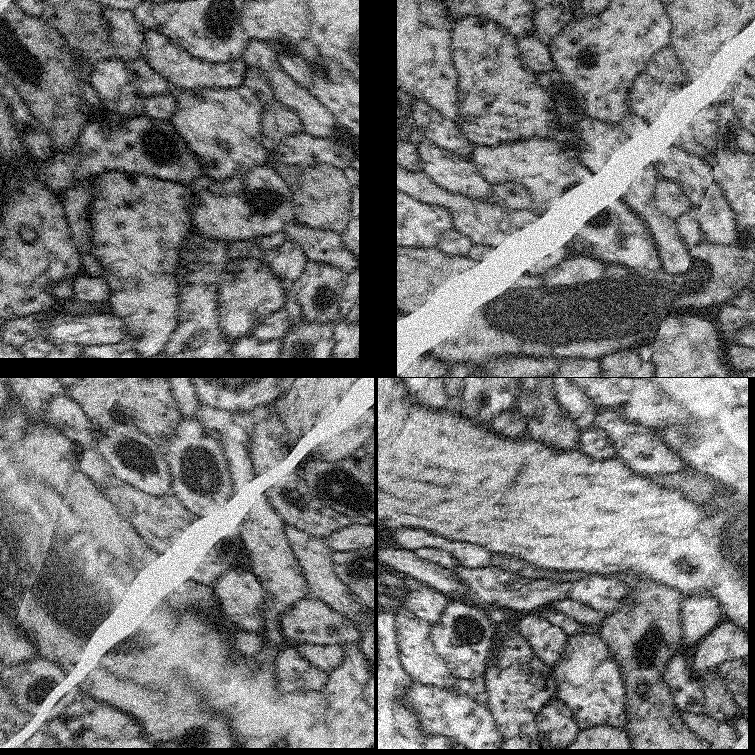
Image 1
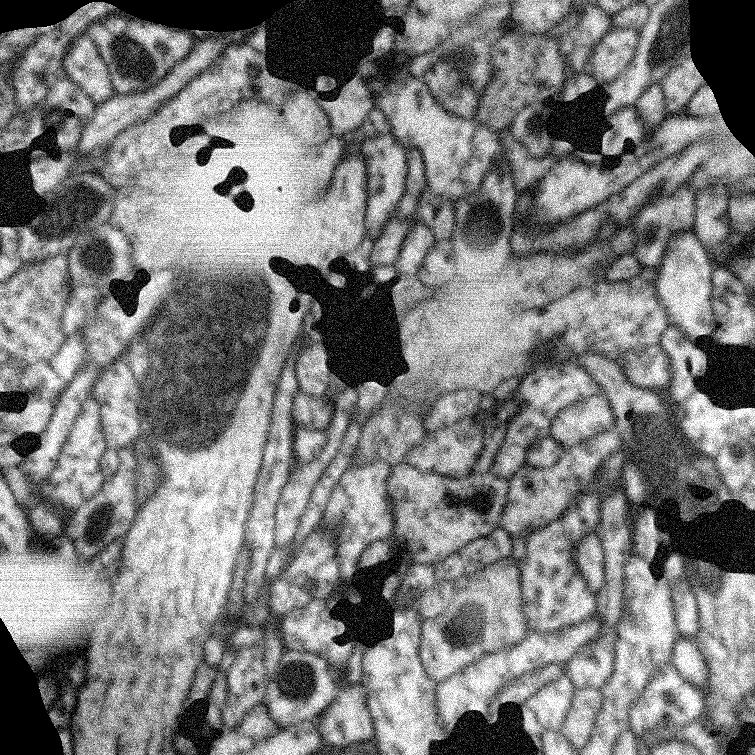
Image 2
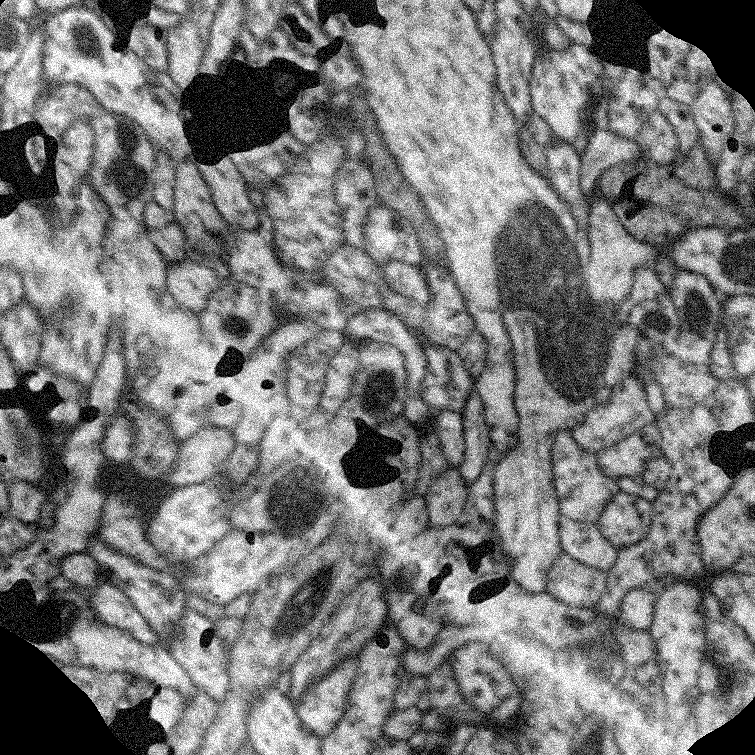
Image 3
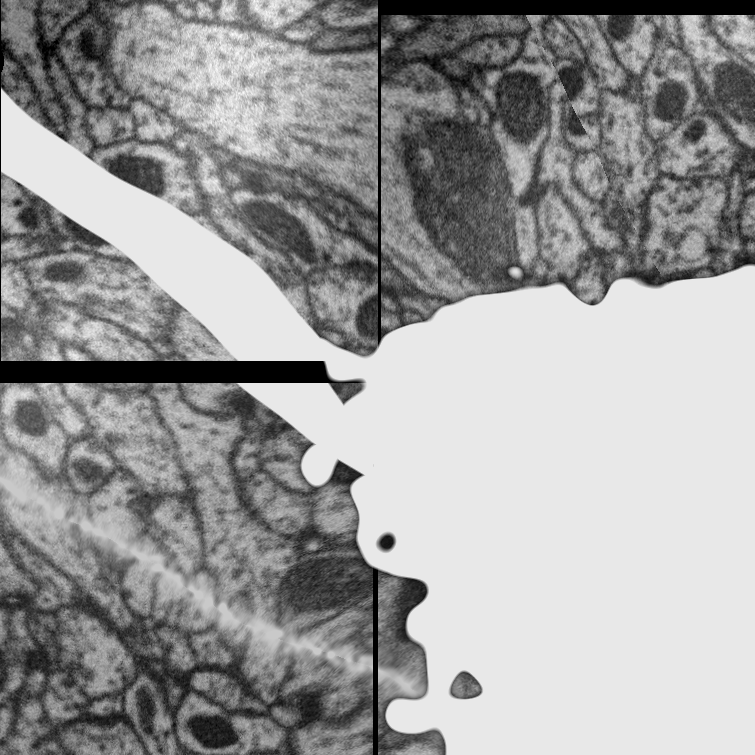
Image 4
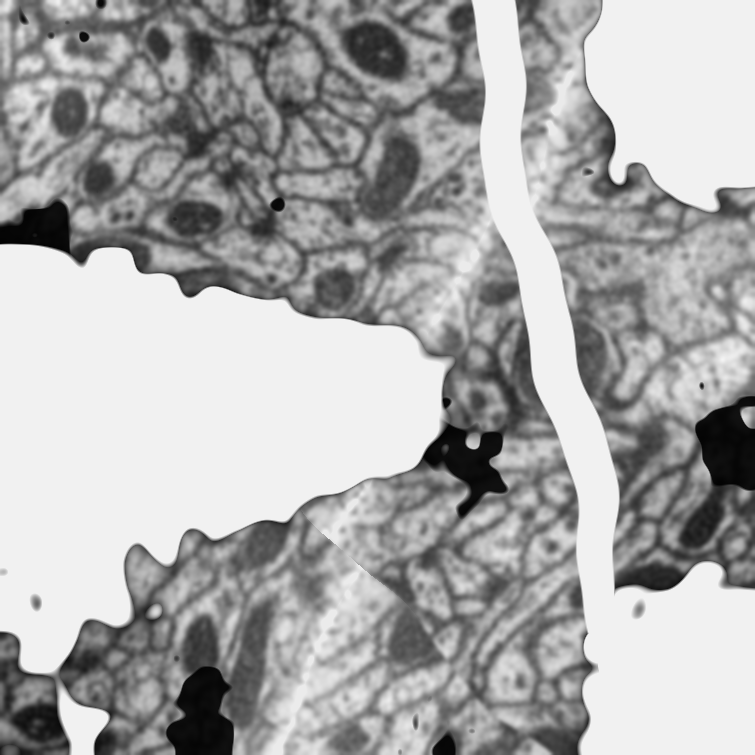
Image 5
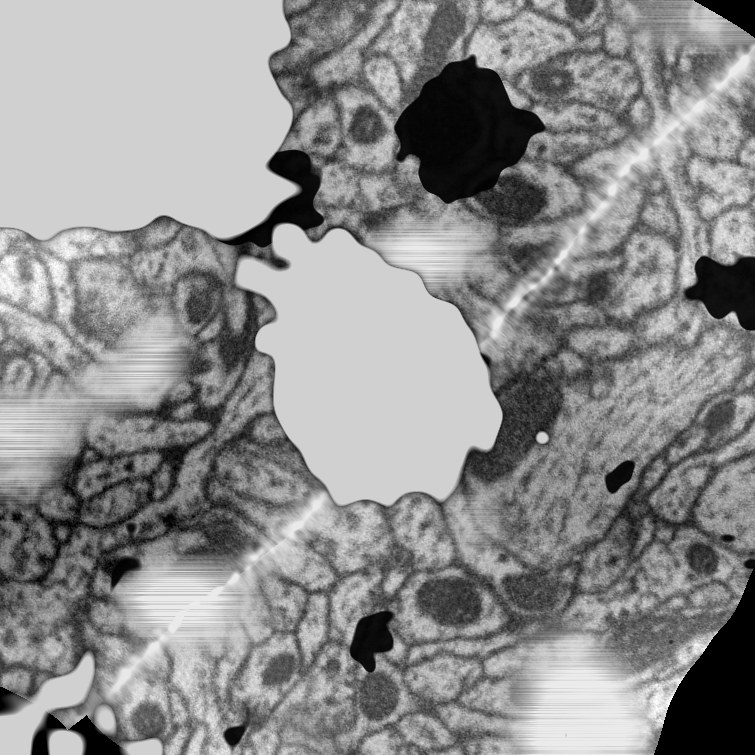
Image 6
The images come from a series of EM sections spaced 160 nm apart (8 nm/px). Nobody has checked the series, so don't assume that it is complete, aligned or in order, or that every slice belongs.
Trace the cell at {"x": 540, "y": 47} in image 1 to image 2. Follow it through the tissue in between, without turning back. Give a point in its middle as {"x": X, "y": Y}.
{"x": 433, "y": 601}

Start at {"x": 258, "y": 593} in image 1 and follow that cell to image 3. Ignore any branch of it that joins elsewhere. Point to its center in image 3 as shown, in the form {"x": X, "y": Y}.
{"x": 630, "y": 457}

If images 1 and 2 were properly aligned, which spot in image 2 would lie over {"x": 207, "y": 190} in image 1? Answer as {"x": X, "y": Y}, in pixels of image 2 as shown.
{"x": 520, "y": 178}

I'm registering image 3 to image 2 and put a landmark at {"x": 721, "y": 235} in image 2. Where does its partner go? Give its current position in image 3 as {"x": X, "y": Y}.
{"x": 174, "y": 687}

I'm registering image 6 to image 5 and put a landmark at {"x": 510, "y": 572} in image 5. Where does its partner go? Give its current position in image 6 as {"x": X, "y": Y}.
{"x": 307, "y": 103}

